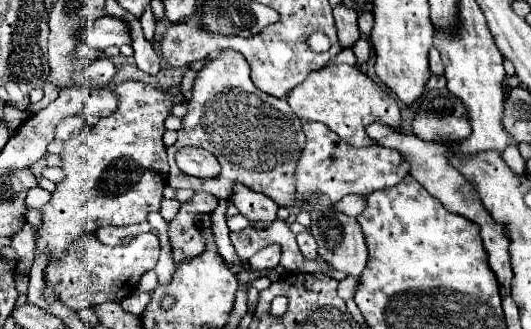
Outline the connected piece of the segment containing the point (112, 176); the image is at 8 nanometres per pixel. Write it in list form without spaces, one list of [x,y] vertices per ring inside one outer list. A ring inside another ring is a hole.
[[[122,82],[114,86],[112,92],[118,98],[118,108],[110,116],[100,118],[96,124],[86,124],[82,132],[64,142],[64,150],[60,156],[66,176],[62,182],[56,184],[52,198],[40,208],[42,224],[36,232],[36,254],[44,254],[48,258],[48,264],[56,262],[62,254],[68,252],[70,244],[86,234],[86,222],[96,222],[98,226],[128,226],[144,222],[148,212],[160,210],[162,190],[166,186],[168,174],[166,148],[162,142],[162,134],[166,130],[164,120],[170,108],[176,104],[176,94],[180,90],[174,86],[168,92],[160,92],[144,82]]]

